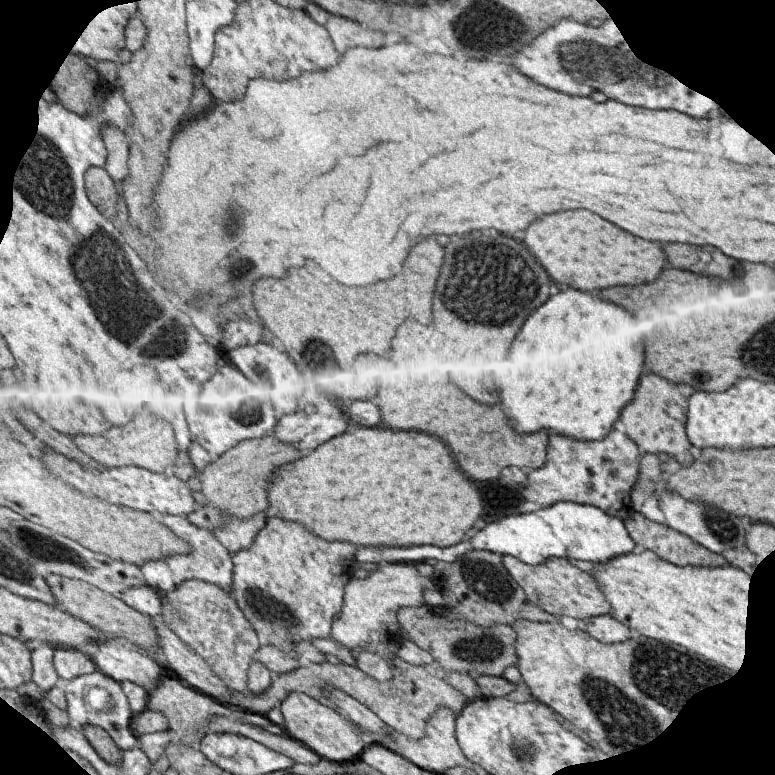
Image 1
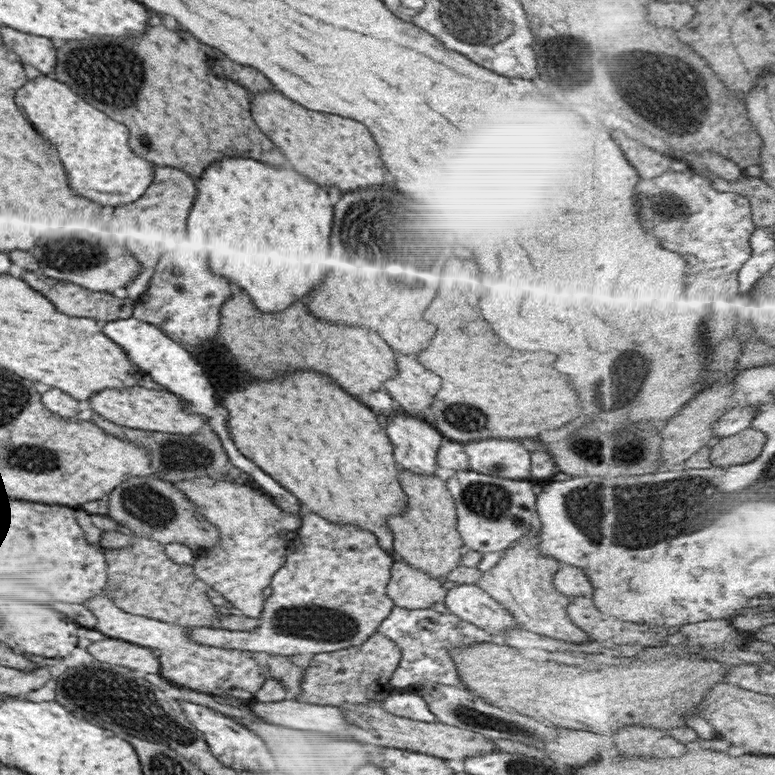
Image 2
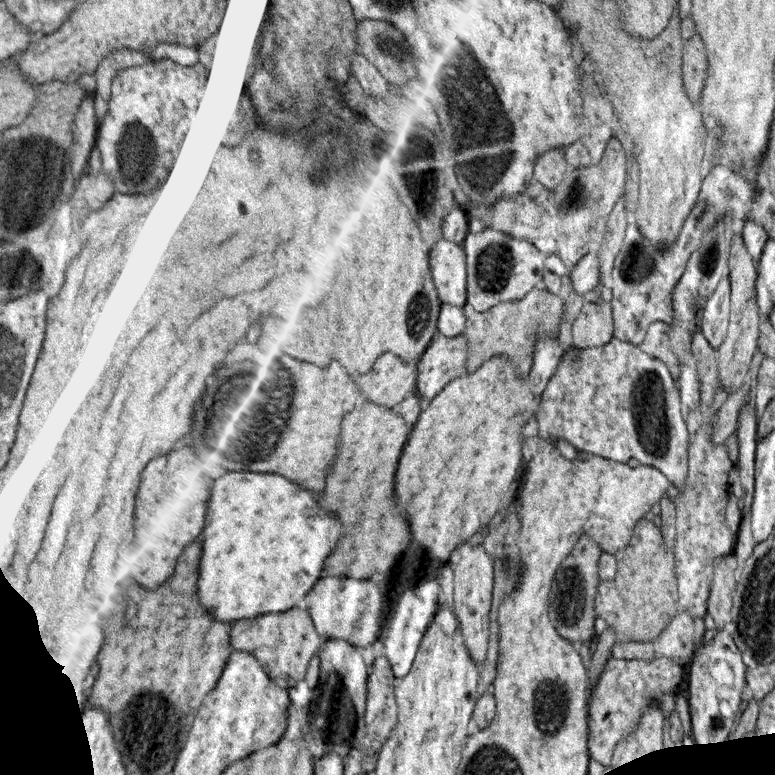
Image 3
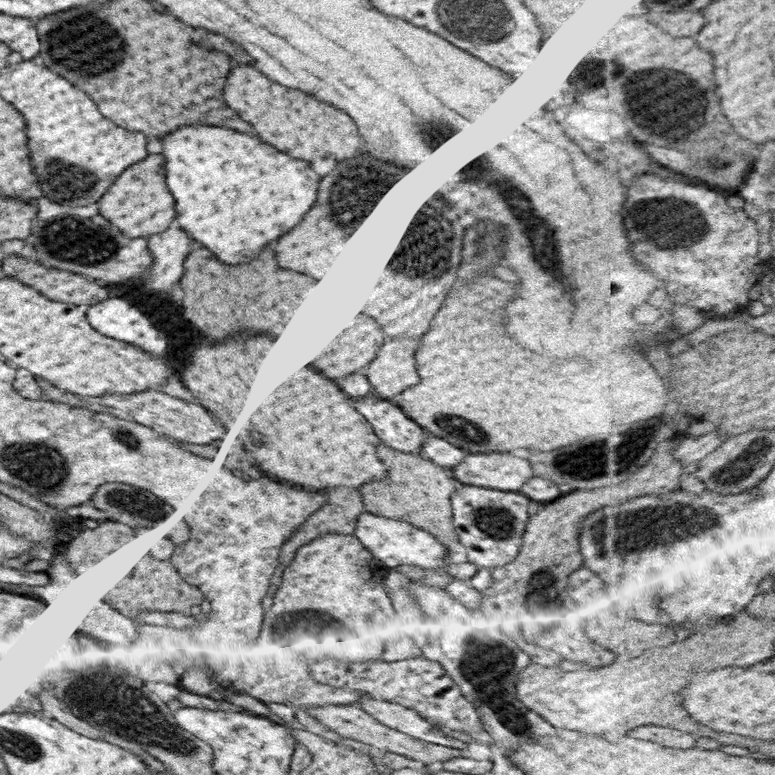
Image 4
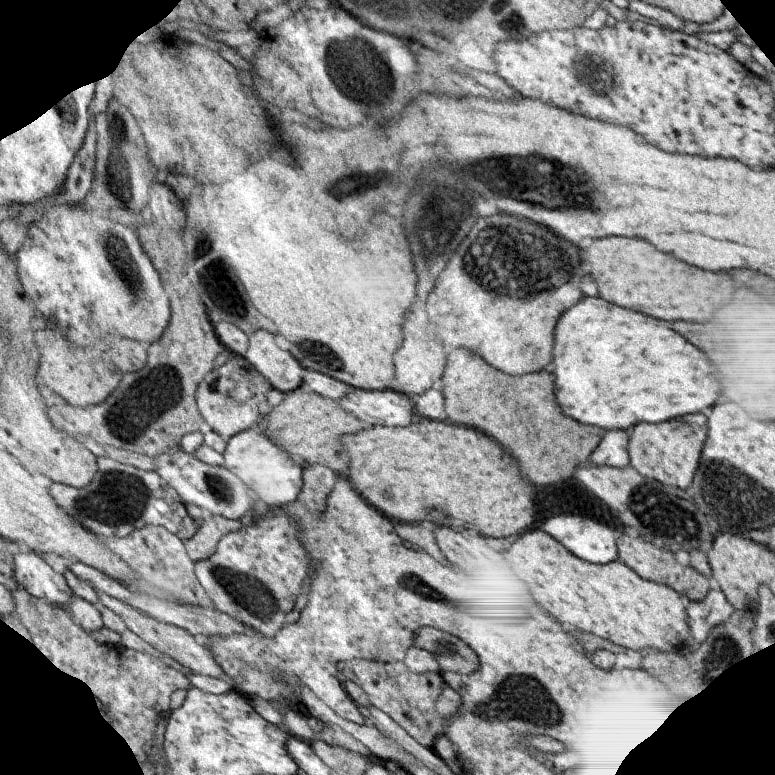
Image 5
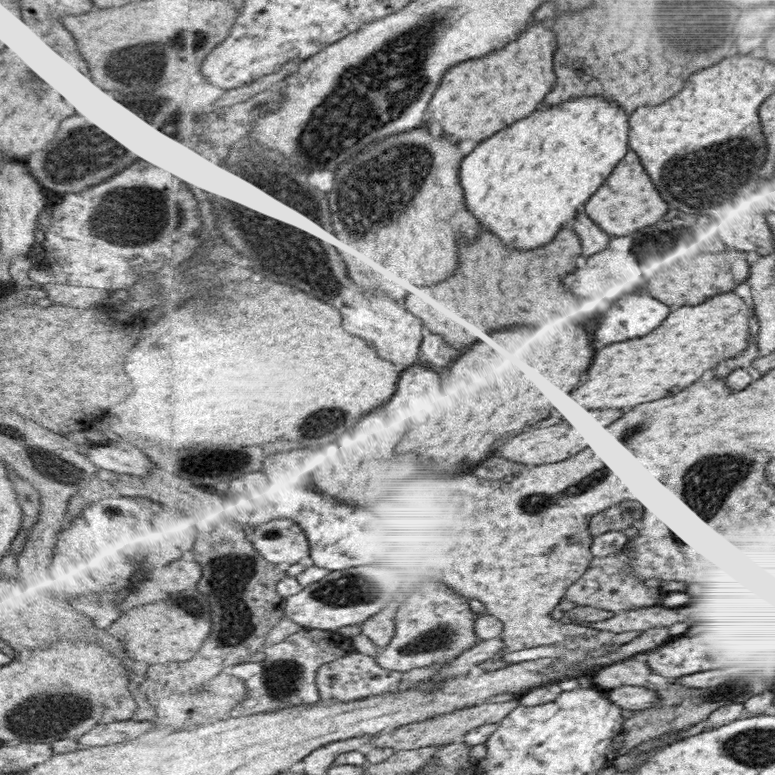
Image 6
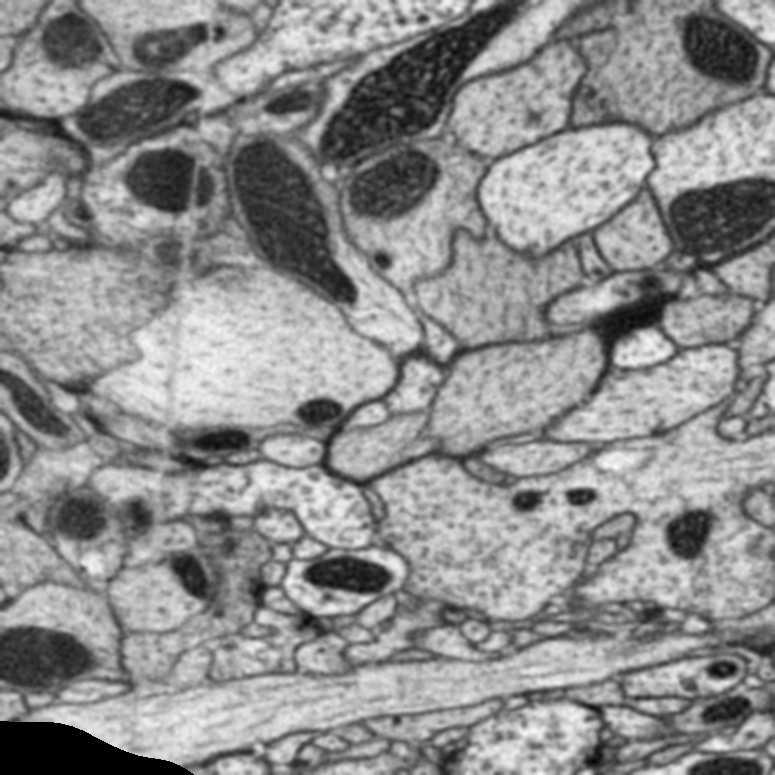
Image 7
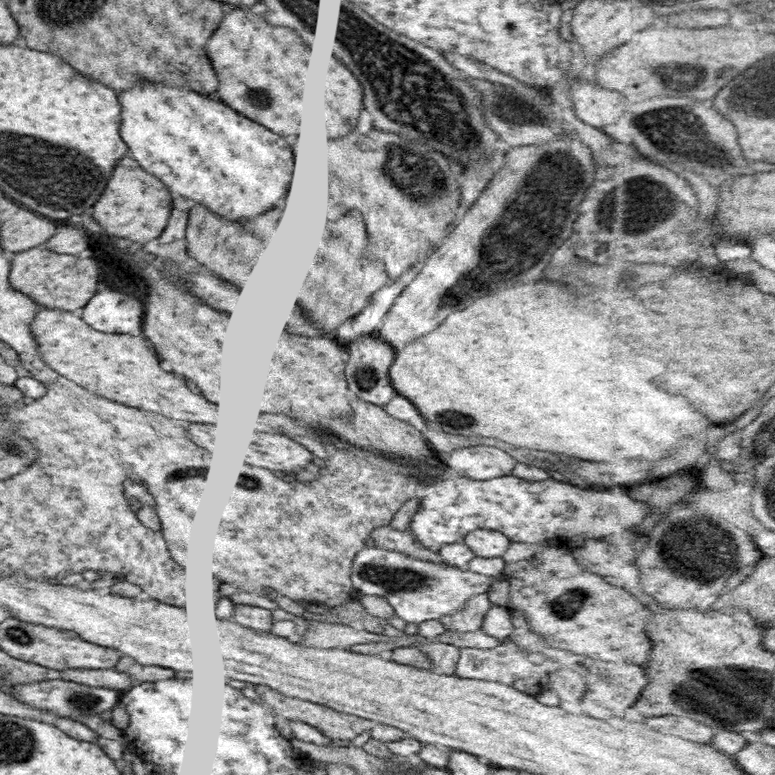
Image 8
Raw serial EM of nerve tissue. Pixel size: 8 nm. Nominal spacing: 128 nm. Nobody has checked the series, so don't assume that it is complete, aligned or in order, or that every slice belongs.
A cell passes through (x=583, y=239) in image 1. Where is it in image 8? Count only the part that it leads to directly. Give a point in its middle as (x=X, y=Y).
(x=265, y=71)

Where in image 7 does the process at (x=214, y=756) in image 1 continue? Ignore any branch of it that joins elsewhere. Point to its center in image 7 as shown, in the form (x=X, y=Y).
(x=513, y=774)

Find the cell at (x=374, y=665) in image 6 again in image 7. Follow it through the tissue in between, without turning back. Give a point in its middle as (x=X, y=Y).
(x=325, y=655)

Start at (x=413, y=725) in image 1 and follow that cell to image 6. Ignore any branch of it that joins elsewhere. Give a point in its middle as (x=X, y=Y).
(x=607, y=585)

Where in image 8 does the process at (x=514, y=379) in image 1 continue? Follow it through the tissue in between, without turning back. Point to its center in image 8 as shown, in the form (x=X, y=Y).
(x=202, y=151)

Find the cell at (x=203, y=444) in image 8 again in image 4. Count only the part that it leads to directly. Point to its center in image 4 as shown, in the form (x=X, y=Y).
(x=169, y=417)

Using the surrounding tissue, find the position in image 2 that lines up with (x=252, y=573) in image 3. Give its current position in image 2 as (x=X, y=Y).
(x=231, y=199)

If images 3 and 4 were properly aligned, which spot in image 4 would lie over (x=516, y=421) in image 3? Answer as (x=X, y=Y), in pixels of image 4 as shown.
(x=325, y=496)

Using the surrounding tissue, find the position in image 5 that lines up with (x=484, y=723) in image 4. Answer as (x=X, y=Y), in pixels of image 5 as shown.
(x=91, y=536)

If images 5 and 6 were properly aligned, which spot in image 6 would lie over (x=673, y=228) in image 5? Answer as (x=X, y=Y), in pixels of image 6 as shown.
(x=464, y=47)

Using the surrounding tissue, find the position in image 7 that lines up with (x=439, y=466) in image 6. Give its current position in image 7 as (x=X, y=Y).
(x=441, y=463)

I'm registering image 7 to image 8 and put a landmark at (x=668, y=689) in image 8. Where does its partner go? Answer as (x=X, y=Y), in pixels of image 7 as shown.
(x=101, y=655)

